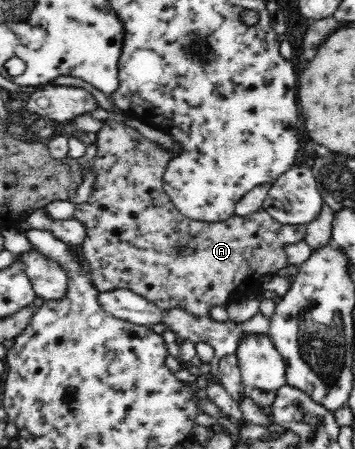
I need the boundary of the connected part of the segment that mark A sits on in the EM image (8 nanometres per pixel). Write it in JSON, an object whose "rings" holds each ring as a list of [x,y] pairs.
{"rings":[[[107,120],[103,123],[103,128],[96,135],[97,156],[95,156],[93,161],[96,181],[87,201],[75,205],[75,214],[73,214],[73,217],[87,228],[87,238],[81,244],[81,252],[83,252],[82,260],[86,262],[86,270],[97,292],[112,291],[115,289],[132,290],[135,294],[140,294],[143,298],[146,298],[149,302],[156,304],[163,310],[181,308],[193,316],[210,316],[209,312],[211,312],[213,306],[227,305],[232,299],[243,297],[261,283],[263,276],[267,274],[275,275],[280,268],[287,267],[288,256],[286,255],[286,246],[297,244],[297,242],[305,239],[306,229],[304,225],[282,224],[275,220],[264,208],[245,216],[231,215],[231,218],[227,218],[223,222],[198,222],[197,220],[186,218],[184,214],[180,213],[177,207],[173,206],[172,201],[169,200],[169,197],[164,192],[162,183],[163,175],[165,170],[167,170],[169,162],[177,154],[162,150],[157,143],[144,138],[135,128],[127,126],[124,122]]]}

